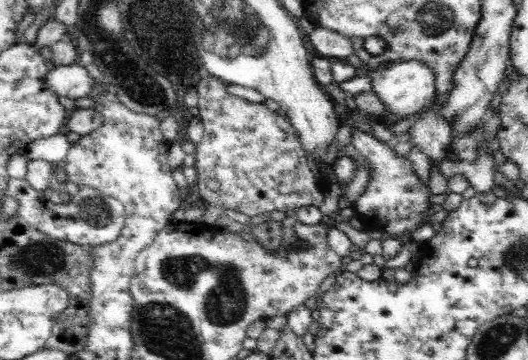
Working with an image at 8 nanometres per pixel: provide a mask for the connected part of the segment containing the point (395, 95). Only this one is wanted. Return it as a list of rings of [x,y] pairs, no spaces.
[[[418,60],[398,61],[385,69],[376,68],[368,72],[372,81],[372,92],[391,112],[386,115],[387,123],[399,122],[413,116],[434,100],[437,96],[434,72],[434,69]]]

